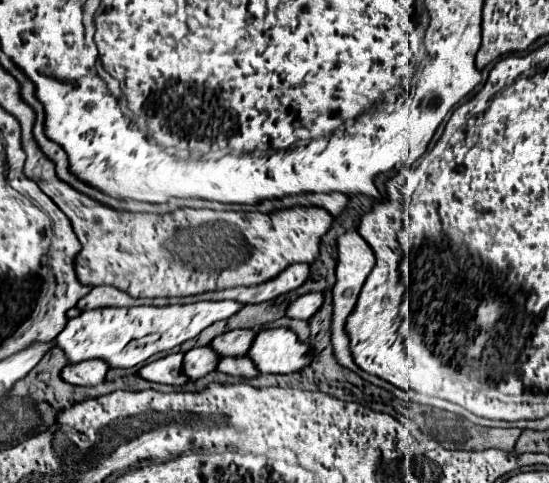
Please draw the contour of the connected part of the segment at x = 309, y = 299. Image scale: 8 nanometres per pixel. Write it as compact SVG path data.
M306 293L298 297L294 303L290 303L286 315L292 319L304 319L308 321L322 305L322 293Z

